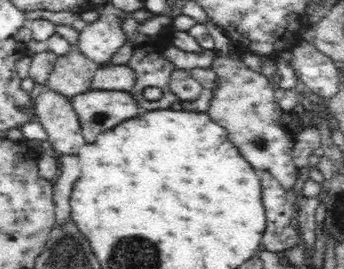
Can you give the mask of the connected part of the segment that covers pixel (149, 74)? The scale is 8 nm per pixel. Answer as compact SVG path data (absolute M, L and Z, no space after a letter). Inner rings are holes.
M162 33L158 35L158 38L156 43L136 47L132 59L127 63L136 73L136 81L130 94L134 96L138 106L148 111L170 108L172 103L179 100L169 86L170 76L176 67L163 54L170 43L166 43ZM146 87L160 87L162 97L156 101L146 100L142 94Z

